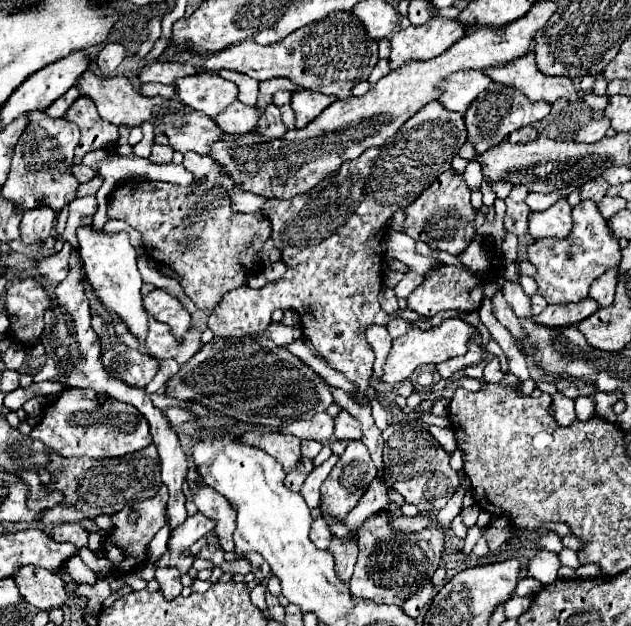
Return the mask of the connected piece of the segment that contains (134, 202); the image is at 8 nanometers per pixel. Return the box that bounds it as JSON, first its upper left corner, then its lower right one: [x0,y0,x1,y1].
[107,151,271,311]

